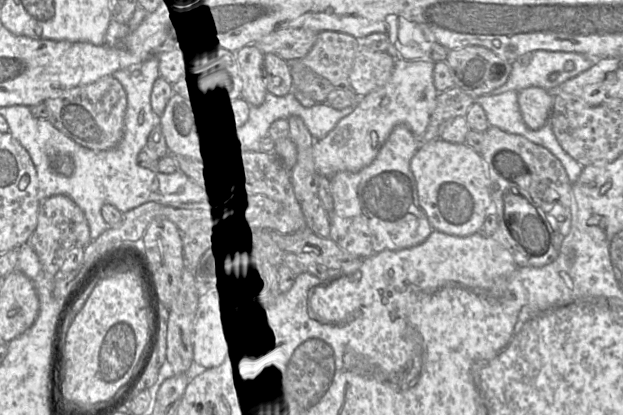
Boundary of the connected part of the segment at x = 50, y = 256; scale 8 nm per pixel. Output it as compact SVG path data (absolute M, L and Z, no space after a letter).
M54 195L41 201L37 226L29 238L28 244L37 254L46 276L56 278L70 249L86 247L90 241L87 219L71 198L65 195Z

